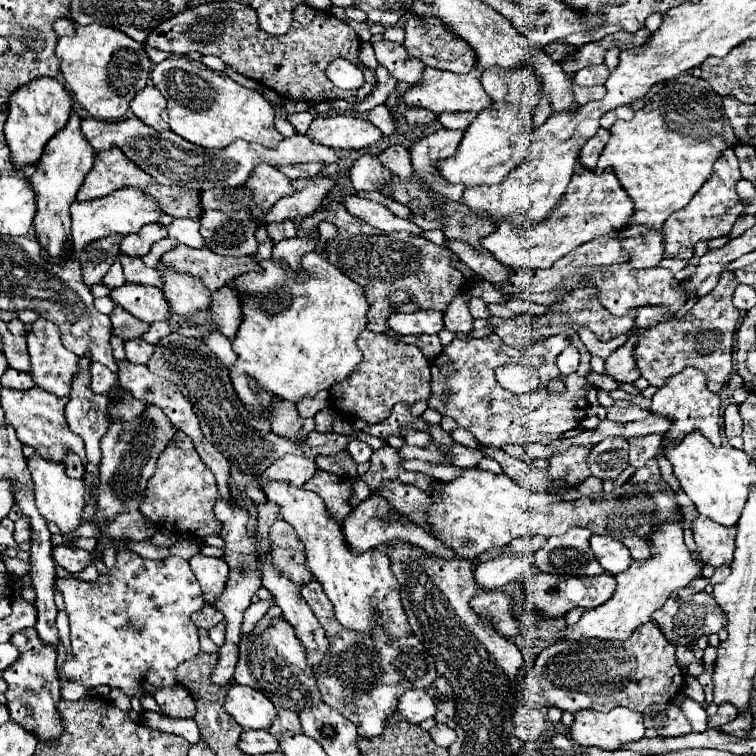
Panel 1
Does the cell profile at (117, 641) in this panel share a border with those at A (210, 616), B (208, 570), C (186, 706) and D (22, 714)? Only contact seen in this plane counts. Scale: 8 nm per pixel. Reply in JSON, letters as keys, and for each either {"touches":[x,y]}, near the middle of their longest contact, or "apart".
{"A":{"touches":[191,618]},"B":{"touches":[196,581]},"C":{"touches":[164,687]},"D":{"touches":[57,676]}}

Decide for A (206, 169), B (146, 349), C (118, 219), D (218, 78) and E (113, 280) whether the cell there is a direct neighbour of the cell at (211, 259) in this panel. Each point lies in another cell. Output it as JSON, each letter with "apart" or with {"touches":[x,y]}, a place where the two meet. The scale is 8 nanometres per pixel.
{"A":"apart","B":"apart","C":"apart","D":"apart","E":"apart"}

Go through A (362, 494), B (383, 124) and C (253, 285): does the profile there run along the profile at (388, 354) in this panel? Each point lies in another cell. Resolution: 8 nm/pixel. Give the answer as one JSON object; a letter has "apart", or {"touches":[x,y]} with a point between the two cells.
{"A":"apart","B":"apart","C":{"touches":[357,366]}}

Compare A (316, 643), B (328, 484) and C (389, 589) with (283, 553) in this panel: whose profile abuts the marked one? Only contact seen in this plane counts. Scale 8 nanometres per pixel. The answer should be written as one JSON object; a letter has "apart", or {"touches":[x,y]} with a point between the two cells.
{"A":{"touches":[280,573]},"B":"apart","C":{"touches":[300,544]}}

